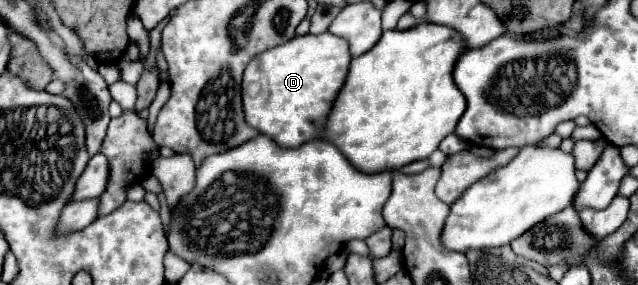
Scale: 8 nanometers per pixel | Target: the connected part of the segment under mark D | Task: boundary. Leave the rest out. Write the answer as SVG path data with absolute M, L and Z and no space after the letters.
M330 32L312 36L294 36L292 40L274 46L262 54L256 54L244 72L242 82L242 108L244 118L252 128L256 128L260 134L270 136L280 148L296 148L308 140L314 140L320 136L326 116L332 108L332 102L342 88L348 72L350 56L348 56L348 44L340 40L338 36L332 36Z

